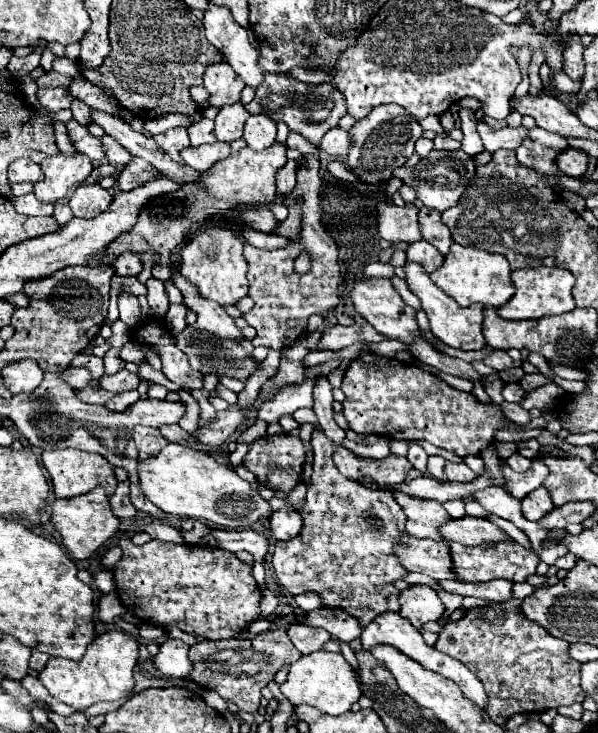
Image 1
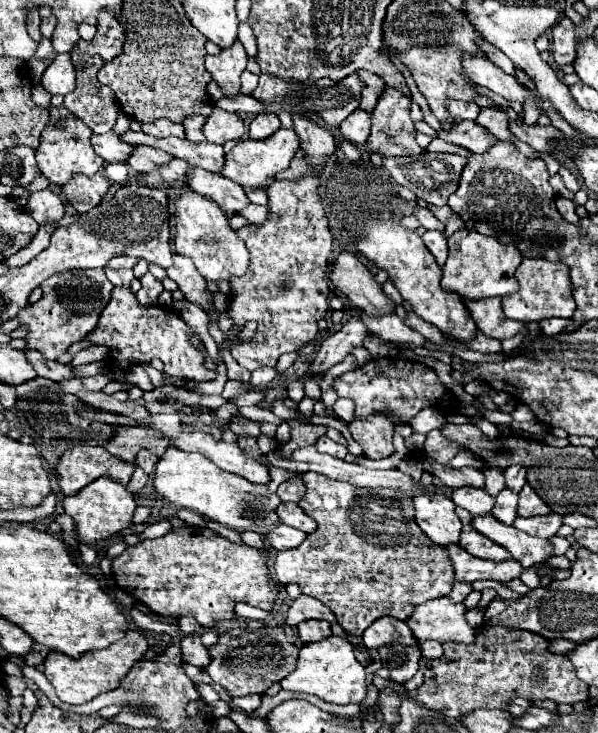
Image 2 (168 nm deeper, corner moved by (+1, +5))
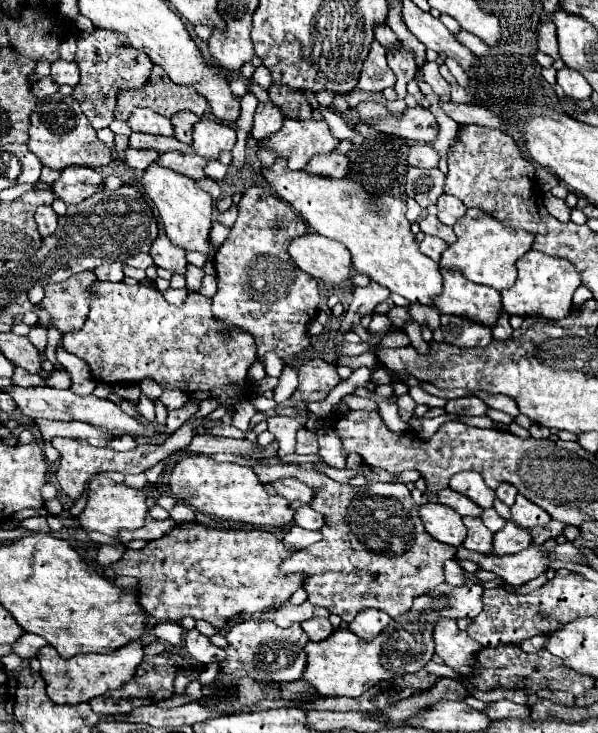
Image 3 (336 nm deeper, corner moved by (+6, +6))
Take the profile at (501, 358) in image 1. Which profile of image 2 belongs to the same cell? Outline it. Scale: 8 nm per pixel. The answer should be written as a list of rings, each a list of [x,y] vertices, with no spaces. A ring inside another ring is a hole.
[[[477,333],[477,337],[467,343],[467,347],[473,349],[473,351],[479,351],[479,353],[501,353],[503,351],[501,341],[485,337],[483,333]]]

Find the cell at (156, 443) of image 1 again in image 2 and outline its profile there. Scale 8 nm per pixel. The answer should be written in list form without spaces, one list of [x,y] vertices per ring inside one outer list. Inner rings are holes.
[[[141,449],[141,451],[137,453],[137,465],[139,465],[147,475],[153,473],[155,463],[157,463],[157,457],[155,457],[149,449]]]

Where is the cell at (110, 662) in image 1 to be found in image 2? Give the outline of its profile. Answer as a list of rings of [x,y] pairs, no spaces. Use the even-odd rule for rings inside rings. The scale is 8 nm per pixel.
[[[129,629],[121,641],[113,643],[113,647],[89,651],[89,653],[81,655],[79,659],[51,651],[43,663],[45,665],[43,673],[49,679],[49,683],[55,687],[57,697],[63,703],[83,705],[83,703],[95,699],[97,695],[101,695],[105,691],[113,691],[119,685],[119,681],[129,673],[133,663],[145,655],[145,651],[147,651],[147,639],[139,631]]]

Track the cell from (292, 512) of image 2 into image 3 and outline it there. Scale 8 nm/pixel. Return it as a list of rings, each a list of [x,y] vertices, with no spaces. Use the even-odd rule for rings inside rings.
[[[294,502],[292,508],[296,510],[296,516],[294,516],[296,526],[302,526],[306,530],[320,530],[324,526],[324,516],[312,510],[312,506],[306,506],[306,504],[300,506],[298,502]]]

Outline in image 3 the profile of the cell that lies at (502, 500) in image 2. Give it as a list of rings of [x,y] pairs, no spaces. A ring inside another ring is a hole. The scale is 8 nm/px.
[[[494,508],[482,512],[482,522],[484,522],[492,532],[498,532],[498,530],[506,524],[506,520],[504,520],[502,516],[498,516],[498,512],[496,512]]]

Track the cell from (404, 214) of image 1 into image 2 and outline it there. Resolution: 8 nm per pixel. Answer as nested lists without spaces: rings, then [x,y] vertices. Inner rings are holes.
[[[419,207],[413,215],[421,221],[421,225],[423,225],[425,229],[435,229],[435,231],[441,231],[441,233],[445,231],[445,225],[443,225],[443,223],[439,223],[439,219],[437,219],[431,211],[427,211],[427,209]]]

